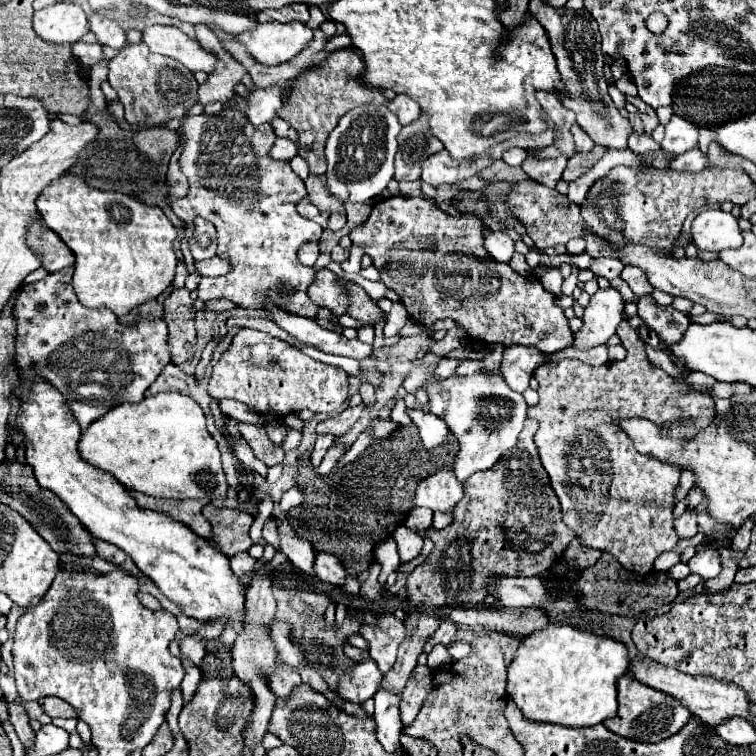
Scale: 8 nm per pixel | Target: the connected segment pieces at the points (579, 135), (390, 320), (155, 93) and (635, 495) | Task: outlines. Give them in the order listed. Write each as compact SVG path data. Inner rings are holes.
M573 124L571 126L571 134L573 134L573 140L575 140L575 150L577 152L591 152L593 150L593 140L581 130L579 124Z
M393 302L393 308L387 316L387 324L385 324L383 334L385 336L397 336L407 320L409 320L409 314L405 310L399 310L399 302Z
M143 42L127 44L119 50L119 54L109 62L107 80L125 106L125 120L139 126L157 126L185 116L197 100L199 88L193 72L187 70L179 60L153 54Z
M621 322L617 334L627 348L627 358L621 362L589 366L581 360L563 358L559 362L547 362L539 370L535 370L535 378L539 382L539 404L531 406L527 414L529 418L535 418L539 422L535 444L541 464L549 474L551 486L559 496L563 522L571 530L575 530L577 538L581 538L581 544L613 554L627 570L647 574L653 570L655 558L661 552L671 550L679 540L673 526L673 508L675 488L679 486L681 470L679 466L663 462L653 454L637 452L631 438L617 426L617 420L641 416L657 426L665 426L665 422L687 418L695 422L695 430L703 430L703 426L711 424L711 420L715 418L715 402L707 394L693 392L689 390L689 386L677 384L661 368L653 368L645 356L643 342L637 338L635 330L629 328L627 322Z

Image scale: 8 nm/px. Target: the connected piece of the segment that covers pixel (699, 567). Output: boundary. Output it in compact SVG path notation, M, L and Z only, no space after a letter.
M701 542L697 546L697 552L695 556L687 562L691 572L699 574L703 580L709 580L709 578L715 578L721 570L721 562L719 562L719 552L715 548L713 542Z

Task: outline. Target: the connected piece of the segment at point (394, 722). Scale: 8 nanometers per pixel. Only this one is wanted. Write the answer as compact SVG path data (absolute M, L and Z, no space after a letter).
M379 690L375 696L375 714L373 720L377 724L377 740L385 746L387 752L395 752L399 744L399 736L403 730L401 724L401 692L393 690Z

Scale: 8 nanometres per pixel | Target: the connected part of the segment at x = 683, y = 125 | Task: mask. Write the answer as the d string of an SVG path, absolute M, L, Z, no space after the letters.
M673 114L671 122L665 126L665 138L661 148L669 154L685 154L699 148L699 126Z

